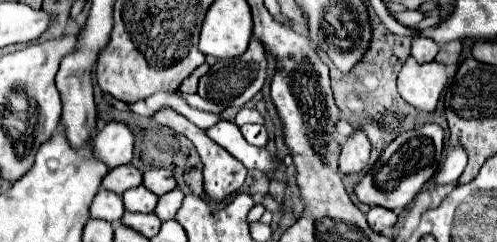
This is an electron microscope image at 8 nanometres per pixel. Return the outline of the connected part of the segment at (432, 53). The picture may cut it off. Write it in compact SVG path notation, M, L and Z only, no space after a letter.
M416 37L412 41L412 57L418 61L418 63L430 63L434 61L438 53L438 45L432 41L432 39L424 39L424 37Z

